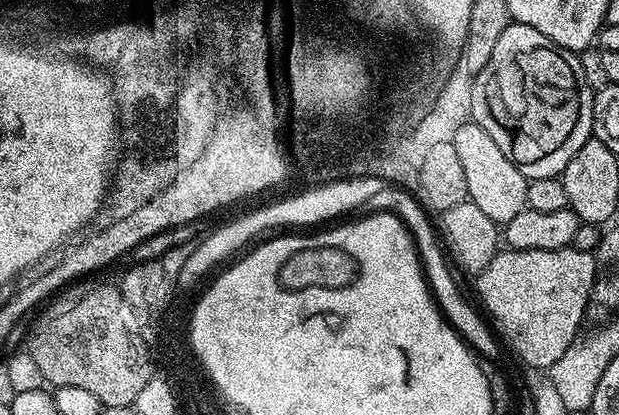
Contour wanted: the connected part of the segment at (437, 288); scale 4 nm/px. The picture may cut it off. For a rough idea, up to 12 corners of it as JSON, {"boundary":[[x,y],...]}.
{"boundary":[[404,188],[368,200],[405,223],[445,321],[482,359],[498,339],[461,295],[421,202]]}

